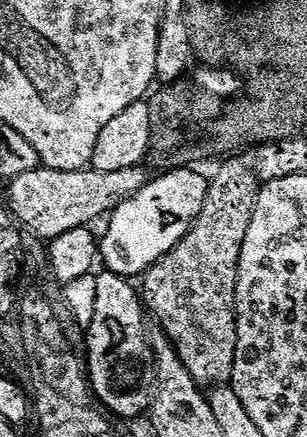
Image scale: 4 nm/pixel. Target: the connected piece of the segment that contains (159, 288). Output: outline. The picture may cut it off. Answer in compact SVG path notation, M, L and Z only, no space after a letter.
M228 158L211 177L206 194L204 208L198 214L195 224L162 259L149 266L142 277L142 300L147 311L156 315L155 323L172 340L182 366L190 370L190 378L194 378L201 386L216 386L221 382L231 381L232 367L236 357L238 328L236 327L236 283L240 269L242 242L246 242L246 230L250 230L250 218L254 214L254 206L258 202L261 183L252 173L251 167L240 158Z

